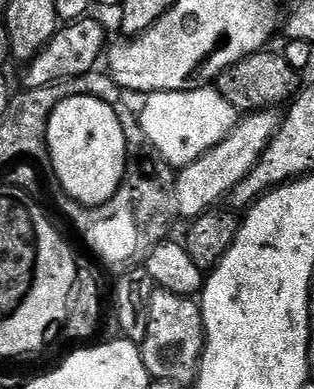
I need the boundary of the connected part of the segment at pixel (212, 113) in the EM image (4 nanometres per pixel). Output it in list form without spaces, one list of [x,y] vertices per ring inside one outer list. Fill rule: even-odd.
[[[212,86],[194,87],[191,91],[154,91],[144,100],[139,126],[147,133],[147,141],[174,169],[186,167],[191,161],[203,157],[219,141],[223,141],[236,125],[239,113]]]

